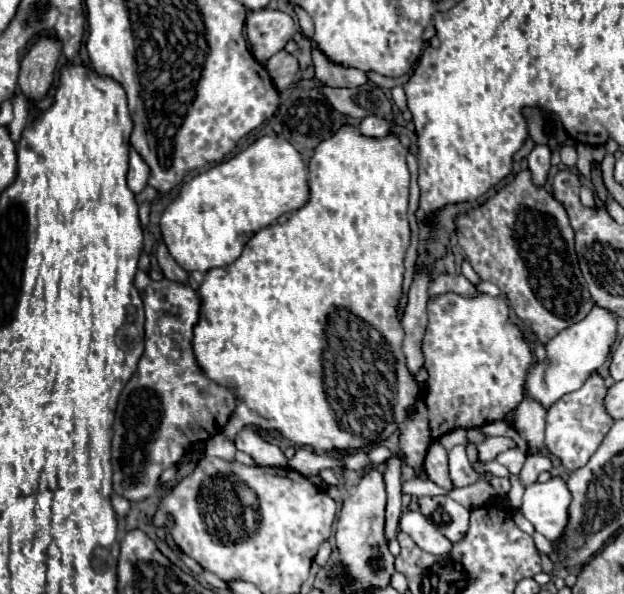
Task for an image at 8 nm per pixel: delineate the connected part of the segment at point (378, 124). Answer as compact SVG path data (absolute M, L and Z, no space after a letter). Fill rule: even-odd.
M366 116L362 118L362 124L360 124L360 132L364 136L386 136L390 132L390 122L386 118L378 118L378 116Z

